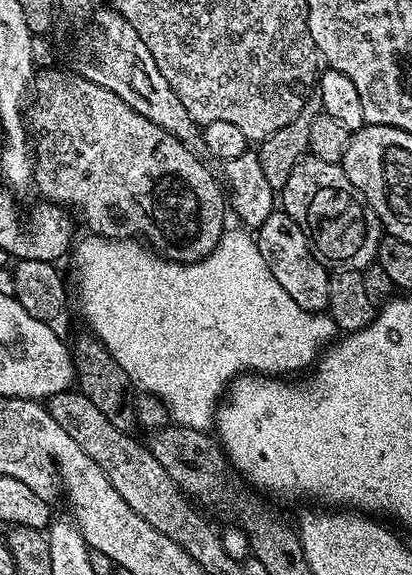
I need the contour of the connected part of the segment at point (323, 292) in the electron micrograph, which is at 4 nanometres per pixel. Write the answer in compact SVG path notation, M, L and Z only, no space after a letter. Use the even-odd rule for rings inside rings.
M275 211L256 231L256 240L260 255L264 255L272 275L276 275L276 283L280 283L302 309L309 313L329 310L331 270L316 256L307 233L288 214Z

